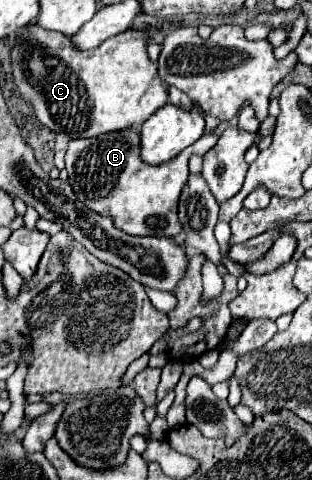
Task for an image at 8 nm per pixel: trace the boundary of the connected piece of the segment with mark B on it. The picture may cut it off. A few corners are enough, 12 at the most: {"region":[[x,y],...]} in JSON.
{"region":[[133,128],[71,140],[75,196],[131,236],[181,232],[177,200],[201,136],[141,164]]}

